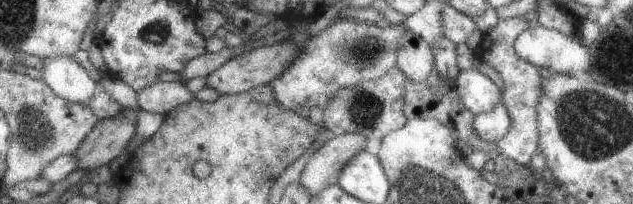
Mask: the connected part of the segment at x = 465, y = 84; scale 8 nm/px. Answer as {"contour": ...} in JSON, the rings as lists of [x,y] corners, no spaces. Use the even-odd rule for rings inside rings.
{"contour":[[[475,66],[460,71],[454,86],[464,108],[475,116],[490,110],[501,98],[496,84],[476,70]]]}

